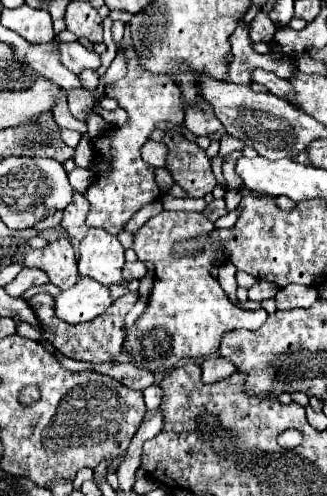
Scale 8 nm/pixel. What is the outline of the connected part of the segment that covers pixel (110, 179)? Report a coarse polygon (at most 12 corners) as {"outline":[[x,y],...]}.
{"outline":[[131,47],[105,93],[125,125],[91,139],[109,169],[85,193],[87,227],[113,235],[161,197],[141,147],[183,123],[181,89]]}

